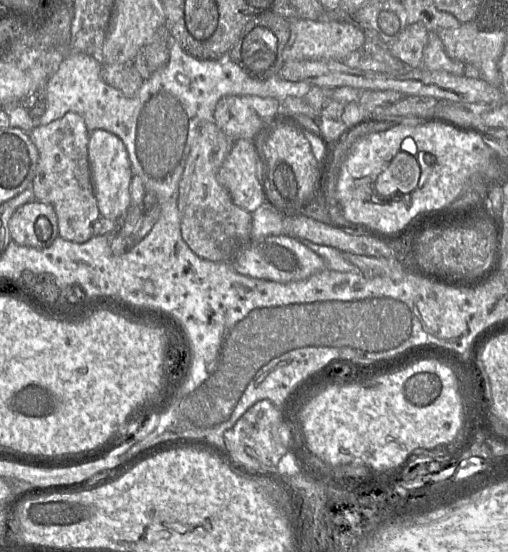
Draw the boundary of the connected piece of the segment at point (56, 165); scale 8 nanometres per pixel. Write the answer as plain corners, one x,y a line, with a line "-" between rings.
68,112
46,125
35,125
29,132
38,150
38,164
31,184
35,199
50,204
57,215
59,236
83,243
93,236
92,226
101,217
91,181
88,161
89,131
82,117

